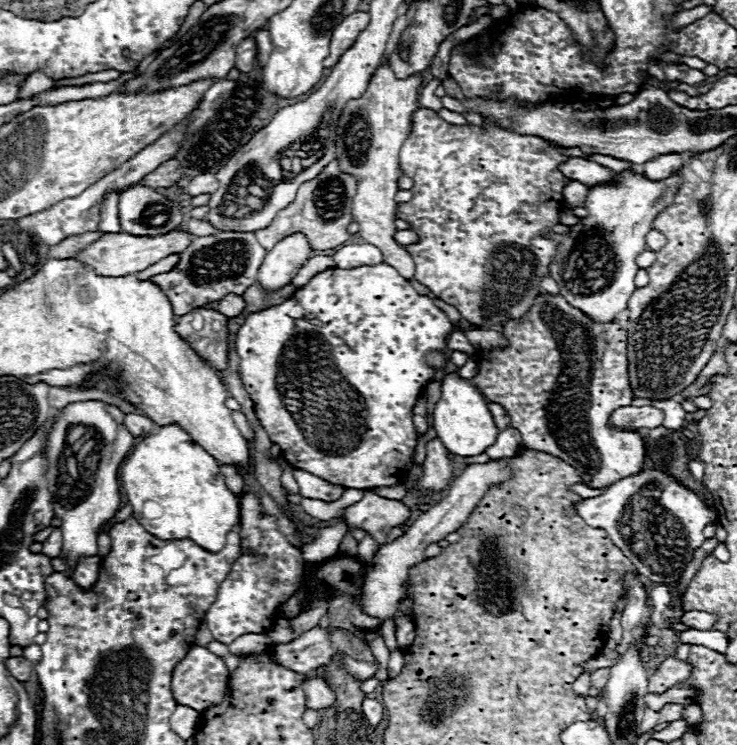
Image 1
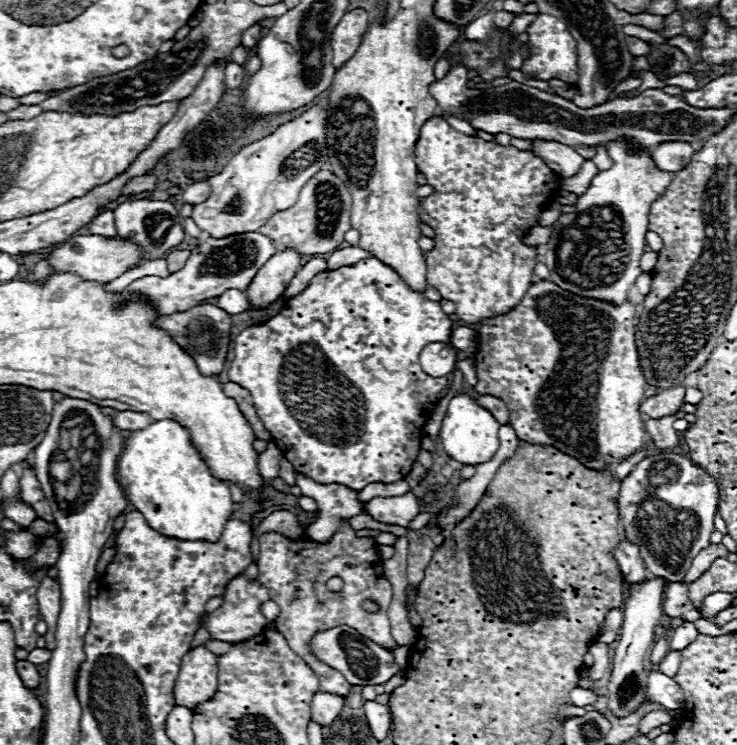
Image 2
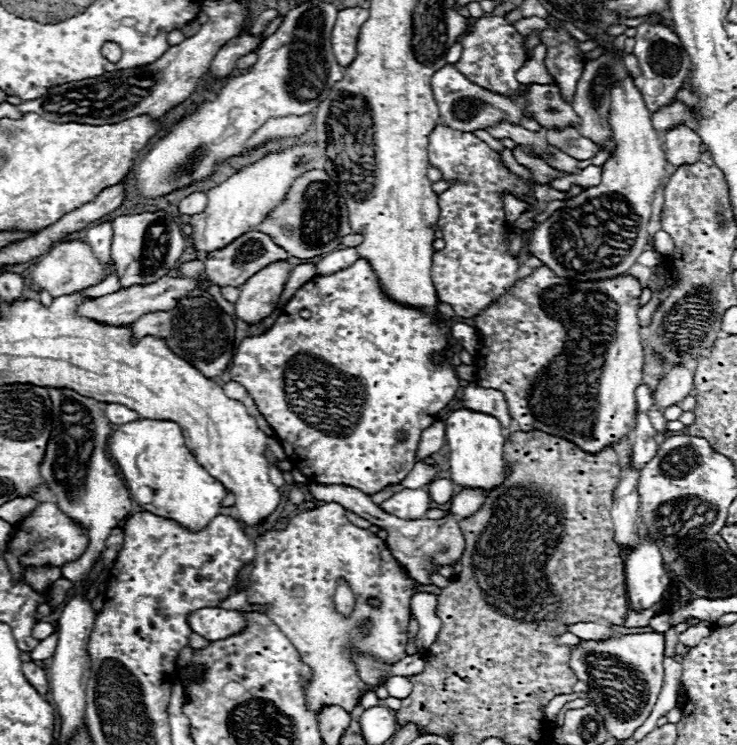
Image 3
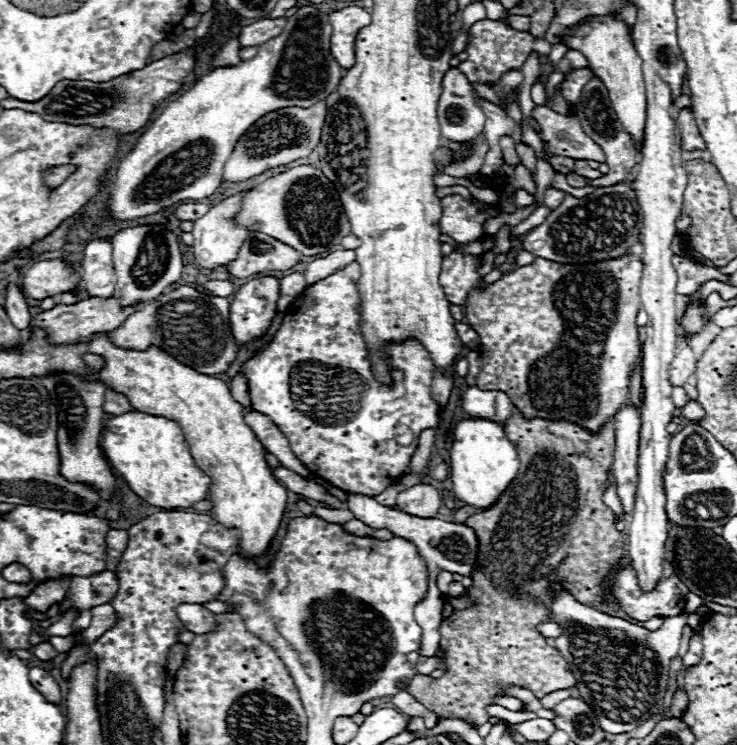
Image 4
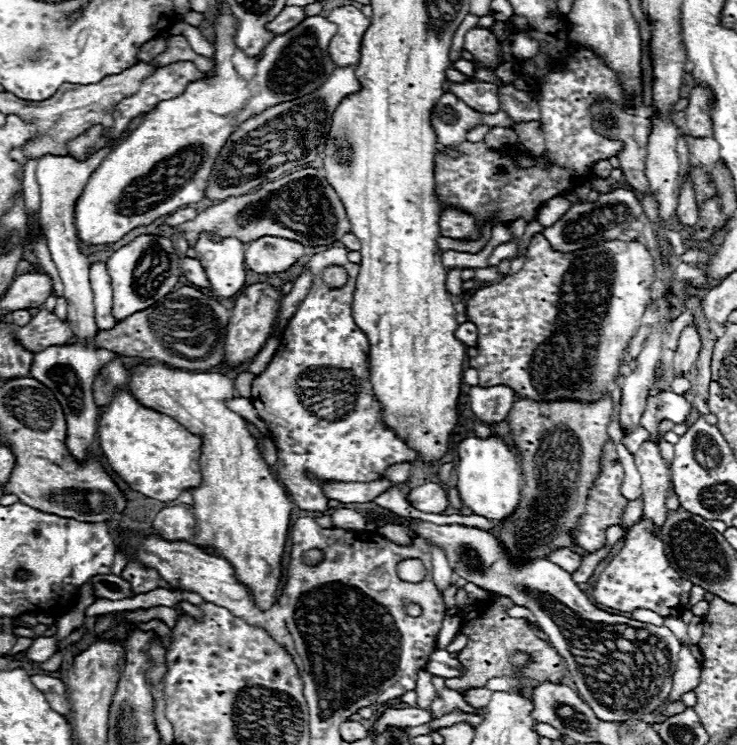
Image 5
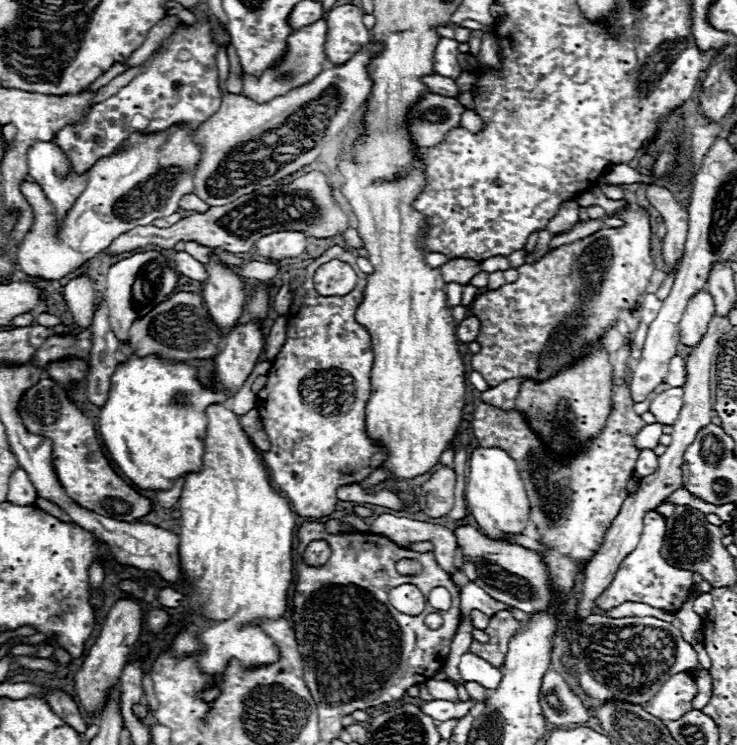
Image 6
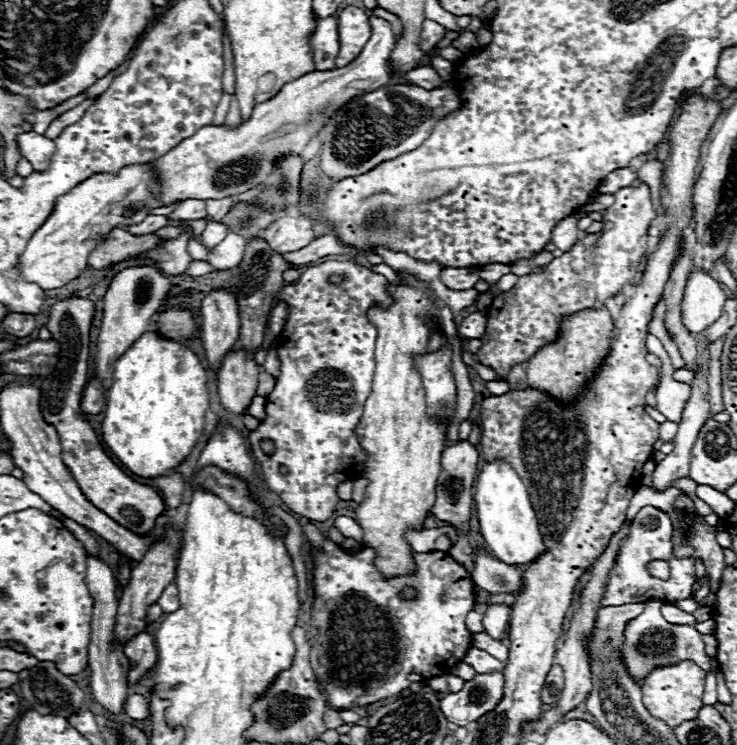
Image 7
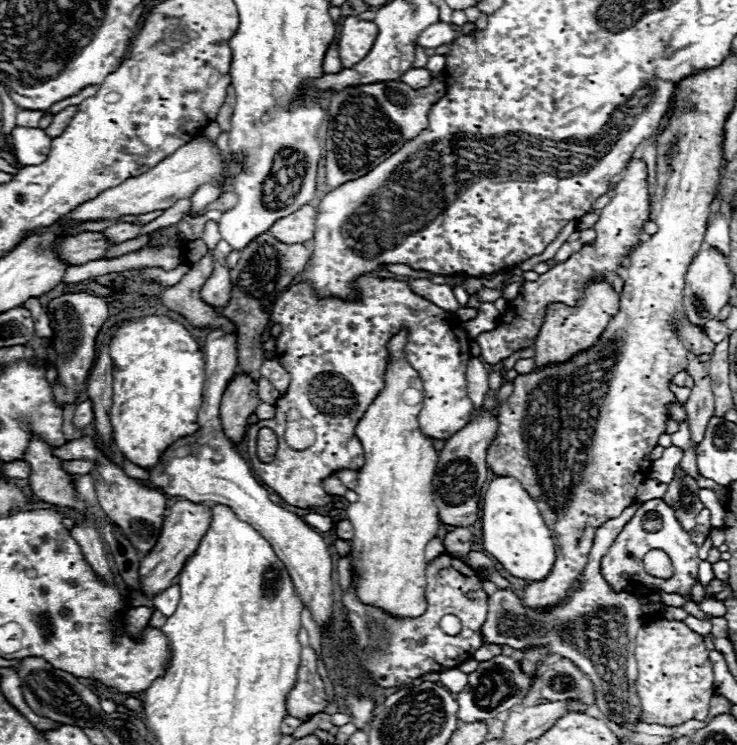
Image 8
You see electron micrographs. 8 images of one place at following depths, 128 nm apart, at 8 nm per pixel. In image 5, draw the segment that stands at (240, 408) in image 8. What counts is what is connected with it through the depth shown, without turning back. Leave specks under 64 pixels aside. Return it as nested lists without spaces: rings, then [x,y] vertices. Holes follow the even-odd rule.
[[[252,284],[244,288],[232,306],[232,316],[226,328],[226,362],[224,366],[236,370],[242,364],[250,362],[264,346],[272,334],[272,324],[280,308],[280,294],[268,284]]]

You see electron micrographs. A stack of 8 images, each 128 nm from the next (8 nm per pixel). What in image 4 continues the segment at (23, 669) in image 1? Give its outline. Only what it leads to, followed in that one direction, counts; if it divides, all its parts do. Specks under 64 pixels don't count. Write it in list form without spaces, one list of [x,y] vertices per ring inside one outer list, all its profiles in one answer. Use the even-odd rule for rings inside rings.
[[[30,668],[30,682],[32,686],[52,704],[58,704],[62,700],[62,694],[60,694],[60,686],[58,682],[42,668]]]

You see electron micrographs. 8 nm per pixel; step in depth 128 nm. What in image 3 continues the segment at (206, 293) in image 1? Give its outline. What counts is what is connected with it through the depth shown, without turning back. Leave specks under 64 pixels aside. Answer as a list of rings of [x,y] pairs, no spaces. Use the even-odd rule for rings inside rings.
[[[252,230],[252,232],[246,232],[240,238],[236,238],[224,250],[216,250],[216,252],[208,254],[204,264],[206,264],[206,274],[214,284],[218,284],[218,286],[242,286],[258,270],[270,266],[272,262],[286,260],[286,258],[288,258],[288,252],[282,250],[278,244],[274,244],[268,234]],[[160,278],[158,282],[152,282],[148,286],[130,286],[130,288],[120,288],[118,292],[112,294],[104,294],[100,298],[92,298],[86,300],[84,304],[78,306],[78,314],[86,316],[90,320],[96,322],[104,322],[110,326],[128,326],[132,324],[136,318],[140,318],[146,312],[156,312],[156,310],[172,310],[176,306],[176,302],[184,296],[190,294],[192,288],[198,288],[200,284],[192,278]]]

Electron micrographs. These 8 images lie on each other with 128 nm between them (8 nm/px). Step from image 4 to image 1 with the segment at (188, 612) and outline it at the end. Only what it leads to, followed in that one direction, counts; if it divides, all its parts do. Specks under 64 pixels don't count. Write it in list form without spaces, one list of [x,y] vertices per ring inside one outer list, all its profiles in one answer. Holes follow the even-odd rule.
[[[254,494],[242,496],[242,548],[252,548],[254,556],[242,554],[228,578],[218,588],[218,600],[206,612],[206,624],[214,640],[234,642],[244,634],[264,634],[274,622],[280,604],[298,590],[304,572],[302,552],[286,542],[276,530],[274,516],[262,514],[262,504]]]

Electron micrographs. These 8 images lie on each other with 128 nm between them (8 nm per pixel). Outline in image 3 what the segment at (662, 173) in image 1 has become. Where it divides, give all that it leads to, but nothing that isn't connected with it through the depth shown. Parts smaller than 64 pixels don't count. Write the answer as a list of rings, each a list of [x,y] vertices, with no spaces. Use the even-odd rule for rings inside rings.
[[[676,126],[666,134],[666,160],[674,166],[682,166],[686,162],[696,162],[698,154],[702,154],[700,136],[688,126]]]

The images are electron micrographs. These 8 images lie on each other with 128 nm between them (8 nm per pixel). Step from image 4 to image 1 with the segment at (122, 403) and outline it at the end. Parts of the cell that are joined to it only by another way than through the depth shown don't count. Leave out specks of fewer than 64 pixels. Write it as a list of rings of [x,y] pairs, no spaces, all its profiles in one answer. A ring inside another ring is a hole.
[[[126,414],[124,416],[124,426],[136,438],[138,436],[146,436],[146,434],[150,434],[156,428],[156,424],[148,416],[144,416],[144,414]]]

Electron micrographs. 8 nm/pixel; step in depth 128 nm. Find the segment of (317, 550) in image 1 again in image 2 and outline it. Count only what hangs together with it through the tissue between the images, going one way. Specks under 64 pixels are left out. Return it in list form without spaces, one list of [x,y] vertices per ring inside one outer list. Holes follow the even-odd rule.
[[[298,474],[296,484],[302,496],[314,498],[318,502],[320,514],[306,532],[316,542],[328,542],[338,530],[338,518],[352,518],[364,512],[364,502],[358,500],[358,492],[348,486],[338,484],[318,484],[304,474]]]

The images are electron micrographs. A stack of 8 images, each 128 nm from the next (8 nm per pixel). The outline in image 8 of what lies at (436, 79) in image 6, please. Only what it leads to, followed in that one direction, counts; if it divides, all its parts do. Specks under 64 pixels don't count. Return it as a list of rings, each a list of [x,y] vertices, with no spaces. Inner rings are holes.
[[[410,68],[400,76],[400,82],[406,82],[408,86],[414,86],[414,90],[418,90],[418,86],[430,86],[432,74],[426,68]]]

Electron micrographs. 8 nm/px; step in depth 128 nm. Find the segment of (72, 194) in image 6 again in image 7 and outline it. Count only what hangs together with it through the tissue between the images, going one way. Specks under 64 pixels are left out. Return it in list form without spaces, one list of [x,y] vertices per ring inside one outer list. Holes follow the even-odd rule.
[[[22,132],[18,136],[18,148],[22,150],[22,156],[38,172],[48,168],[50,158],[54,154],[54,142],[42,134],[36,134],[36,132]]]

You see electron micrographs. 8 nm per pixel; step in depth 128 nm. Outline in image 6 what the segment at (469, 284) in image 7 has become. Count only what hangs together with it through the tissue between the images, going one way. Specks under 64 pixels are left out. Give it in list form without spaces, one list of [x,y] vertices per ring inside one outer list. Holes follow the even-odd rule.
[[[452,258],[444,266],[440,266],[442,280],[446,284],[456,282],[456,284],[470,284],[470,280],[480,272],[480,262],[468,260],[468,258]]]

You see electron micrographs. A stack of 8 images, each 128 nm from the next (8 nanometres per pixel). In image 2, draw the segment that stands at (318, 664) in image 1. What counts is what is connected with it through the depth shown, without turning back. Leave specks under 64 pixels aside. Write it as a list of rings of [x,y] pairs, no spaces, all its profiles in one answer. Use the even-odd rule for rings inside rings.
[[[336,626],[336,628],[330,628],[326,632],[320,632],[314,636],[312,640],[312,652],[322,660],[326,662],[328,666],[340,670],[346,680],[354,686],[374,686],[374,684],[384,684],[388,682],[394,674],[398,672],[406,672],[406,666],[398,666],[394,662],[394,656],[380,648],[378,644],[370,642],[366,636],[358,634],[354,628],[350,626]]]

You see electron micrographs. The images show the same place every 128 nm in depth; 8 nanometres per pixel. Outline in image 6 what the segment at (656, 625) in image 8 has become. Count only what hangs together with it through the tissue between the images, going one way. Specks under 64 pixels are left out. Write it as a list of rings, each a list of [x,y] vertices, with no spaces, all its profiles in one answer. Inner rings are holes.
[[[678,672],[660,686],[656,696],[646,702],[644,710],[664,722],[678,720],[692,710],[692,700],[696,694],[698,686],[694,676],[690,676],[688,672]]]

